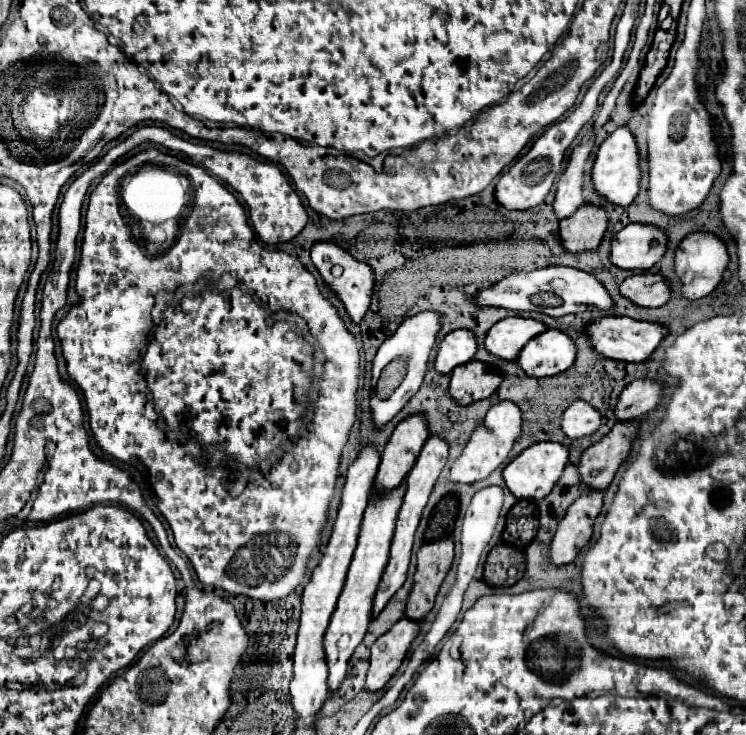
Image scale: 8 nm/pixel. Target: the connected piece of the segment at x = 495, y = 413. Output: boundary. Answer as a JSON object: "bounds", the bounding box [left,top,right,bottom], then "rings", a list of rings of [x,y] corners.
{"bounds":[449,401,521,483],"rings":[[[509,401],[497,403],[495,407],[489,409],[487,419],[473,431],[473,435],[469,437],[461,455],[455,459],[449,479],[453,483],[475,483],[475,481],[489,477],[507,459],[507,455],[513,449],[513,443],[519,437],[519,433],[521,433],[521,411],[519,411],[519,407],[515,403],[509,403]]]}

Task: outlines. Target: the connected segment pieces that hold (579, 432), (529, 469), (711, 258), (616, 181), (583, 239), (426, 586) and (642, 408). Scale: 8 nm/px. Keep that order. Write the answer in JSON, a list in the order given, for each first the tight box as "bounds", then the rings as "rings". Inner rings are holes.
[{"bounds":[561,401,601,439],"rings":[[[573,401],[561,419],[561,429],[569,439],[581,439],[595,433],[601,425],[601,415],[585,401]]]},{"bounds":[503,443,569,501],"rings":[[[535,443],[529,449],[525,449],[519,457],[515,457],[505,469],[503,469],[503,479],[507,489],[513,493],[515,499],[529,499],[529,501],[539,501],[545,495],[549,495],[549,491],[553,489],[555,481],[561,477],[565,463],[569,457],[569,449],[563,447],[561,443]]]},{"bounds":[675,233,729,301],"rings":[[[711,233],[687,235],[675,251],[675,273],[681,279],[683,299],[697,301],[697,299],[703,299],[705,295],[709,295],[717,287],[717,283],[721,281],[721,275],[723,275],[727,263],[729,263],[727,247],[719,237],[715,237]]]},{"bounds":[591,125,641,207],"rings":[[[623,125],[617,131],[613,131],[601,143],[601,147],[599,147],[597,155],[595,155],[595,163],[593,163],[593,171],[591,171],[591,181],[593,181],[595,193],[599,197],[607,199],[613,205],[627,207],[635,199],[635,195],[639,193],[639,179],[641,179],[641,171],[639,171],[639,155],[637,155],[635,137]]]},{"bounds":[559,205,607,253],"rings":[[[595,205],[579,207],[569,219],[559,223],[561,245],[569,253],[593,251],[599,247],[607,229],[607,213]]]},{"bounds":[405,539,453,621],"rings":[[[441,539],[427,543],[417,553],[417,571],[415,583],[407,599],[405,617],[413,621],[421,621],[431,609],[439,585],[443,583],[451,561],[453,561],[453,541]]]},{"bounds":[615,379,663,421],"rings":[[[637,379],[629,383],[615,405],[617,421],[633,421],[655,409],[661,397],[661,389],[663,387],[651,379]]]}]

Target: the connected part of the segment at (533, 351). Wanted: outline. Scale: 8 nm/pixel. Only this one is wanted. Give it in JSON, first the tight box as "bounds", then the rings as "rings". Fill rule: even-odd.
{"bounds":[517,329,577,377],"rings":[[[547,329],[541,335],[533,337],[519,353],[517,363],[523,369],[527,377],[551,377],[559,375],[565,369],[573,365],[573,359],[577,355],[577,349],[573,347],[573,341],[557,331]]]}

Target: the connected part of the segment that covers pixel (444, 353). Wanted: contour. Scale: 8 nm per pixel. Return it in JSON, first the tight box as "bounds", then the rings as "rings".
{"bounds":[435,329,477,375],"rings":[[[457,329],[447,333],[435,357],[435,371],[441,375],[451,373],[457,365],[469,363],[473,359],[473,351],[477,351],[477,343],[469,329]]]}

